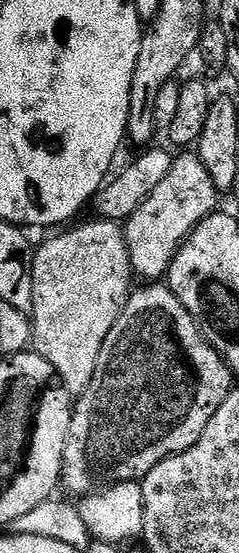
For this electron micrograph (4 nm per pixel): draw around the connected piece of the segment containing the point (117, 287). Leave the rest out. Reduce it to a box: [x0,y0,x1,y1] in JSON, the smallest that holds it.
[31,217,135,397]

